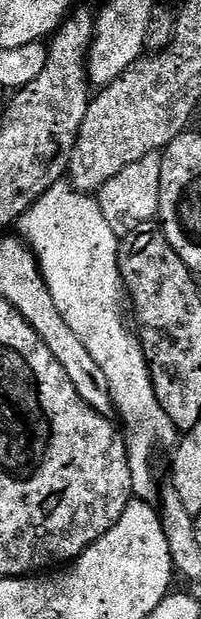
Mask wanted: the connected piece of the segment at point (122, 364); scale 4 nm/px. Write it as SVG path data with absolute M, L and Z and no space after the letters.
M55 185L48 188L31 207L22 214L16 223L17 229L22 230L26 238L25 246L32 252L33 262L40 272L40 278L46 285L46 289L52 297L52 305L64 317L64 321L70 327L70 335L77 338L78 342L86 349L89 362L102 370L106 378L106 387L126 422L130 432L126 435L125 462L134 459L136 467L136 483L131 486L134 494L137 489L146 489L148 477L144 475L144 459L155 462L154 438L158 431L154 428L154 414L159 414L158 396L154 393L154 381L151 368L144 362L144 356L136 346L136 341L126 335L126 323L122 320L122 311L118 308L118 291L120 295L120 276L118 273L118 248L119 236L115 228L105 220L101 209L98 207L97 198L89 194L74 190L68 185Z

